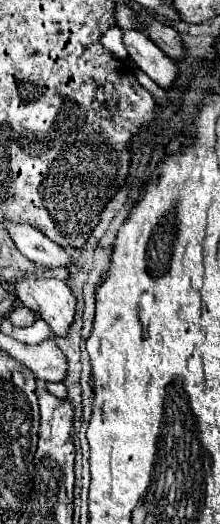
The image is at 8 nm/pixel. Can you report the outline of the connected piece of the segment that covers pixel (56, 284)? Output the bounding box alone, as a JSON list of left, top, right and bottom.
[16,275,76,337]

